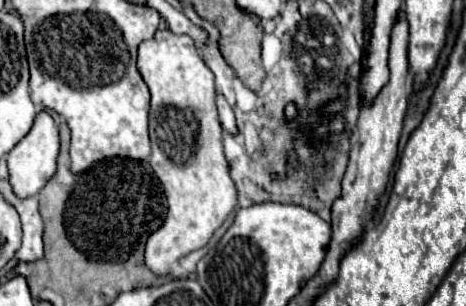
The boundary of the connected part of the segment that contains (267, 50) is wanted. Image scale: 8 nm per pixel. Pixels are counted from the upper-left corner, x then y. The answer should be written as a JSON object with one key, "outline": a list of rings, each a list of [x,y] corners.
{"outline":[[[273,31],[262,38],[262,62],[264,62],[264,68],[272,74],[272,70],[280,62],[280,58],[282,58],[282,40],[278,40]]]}

